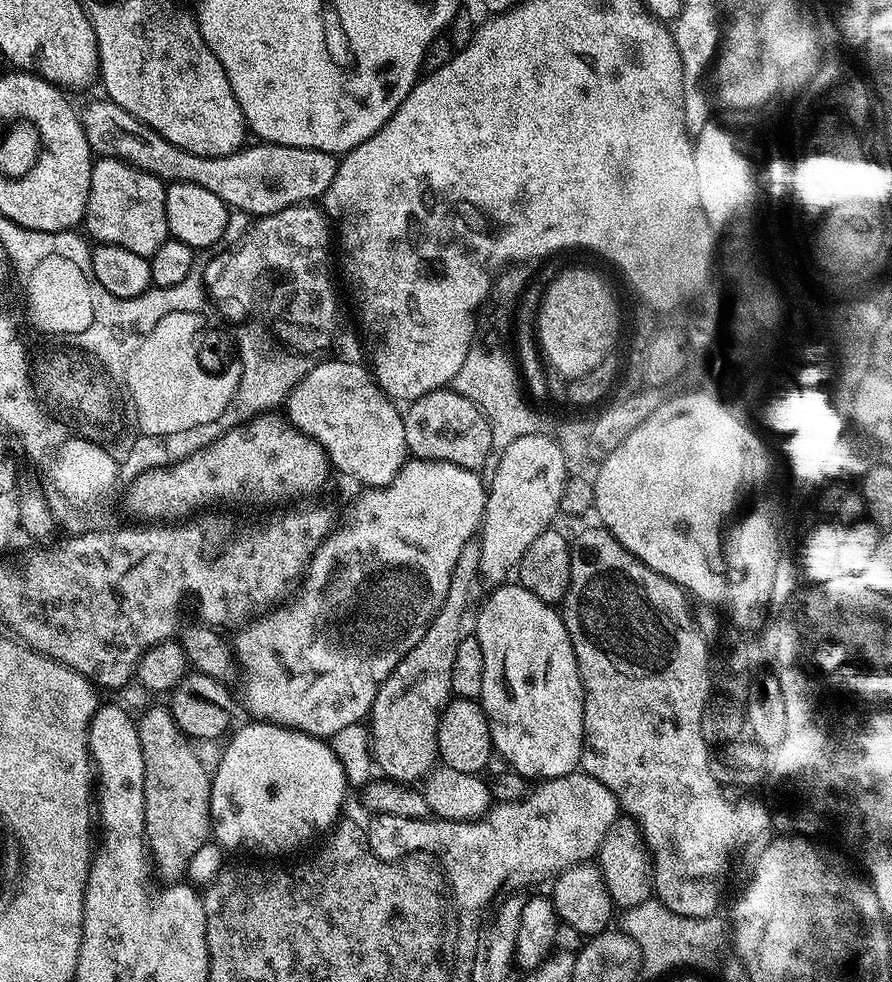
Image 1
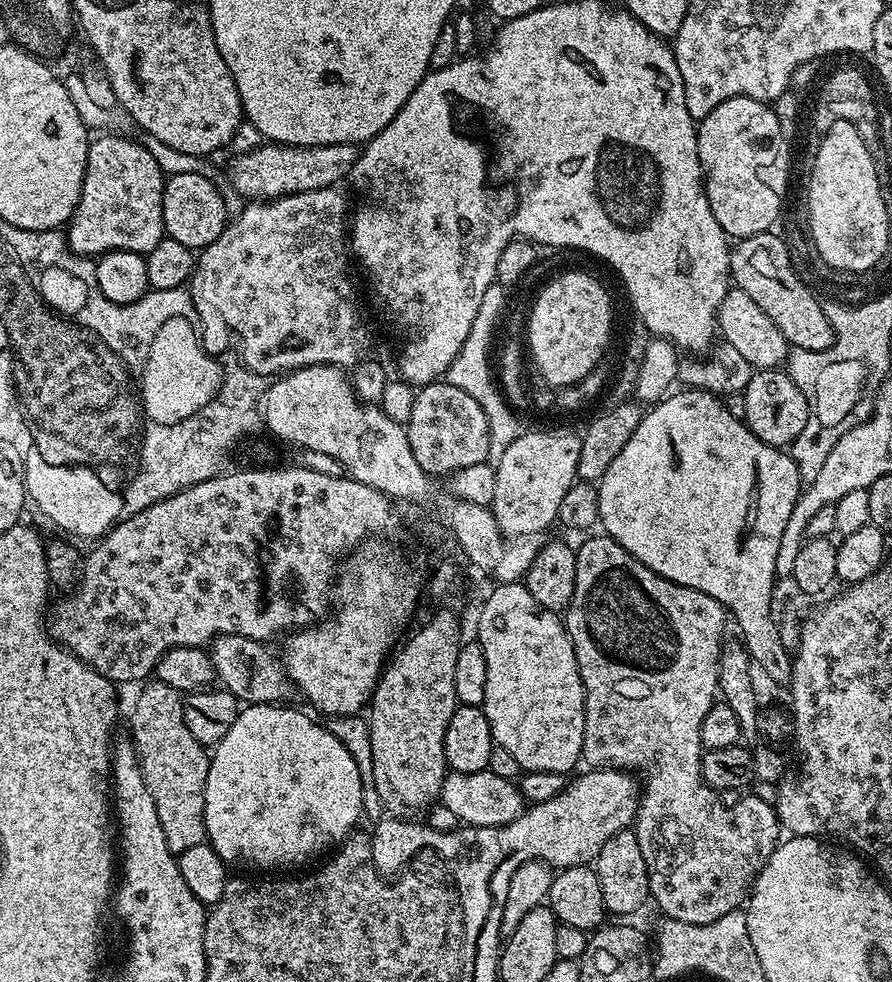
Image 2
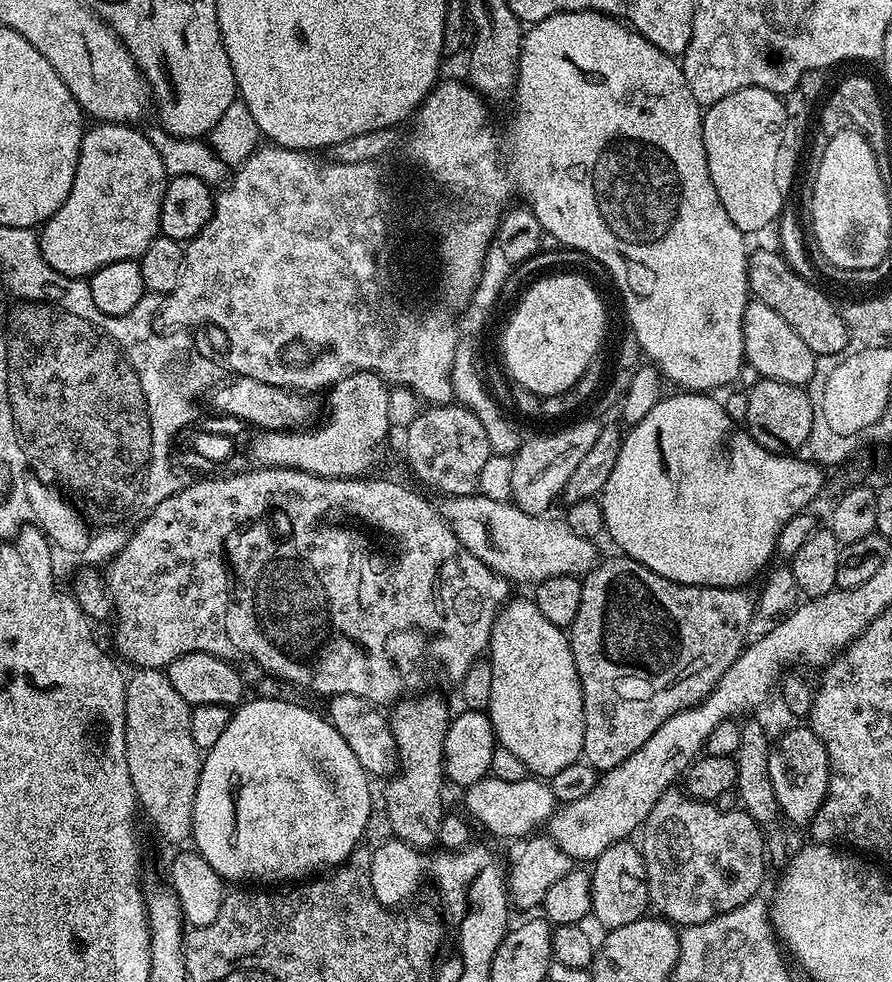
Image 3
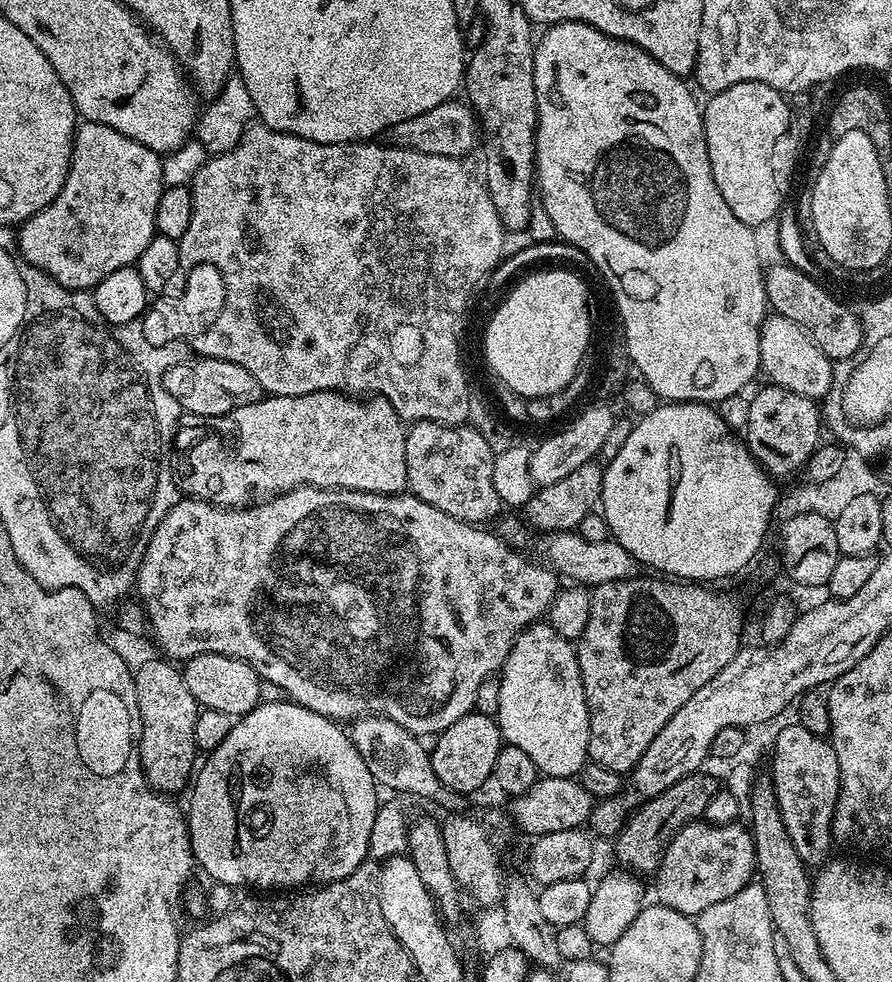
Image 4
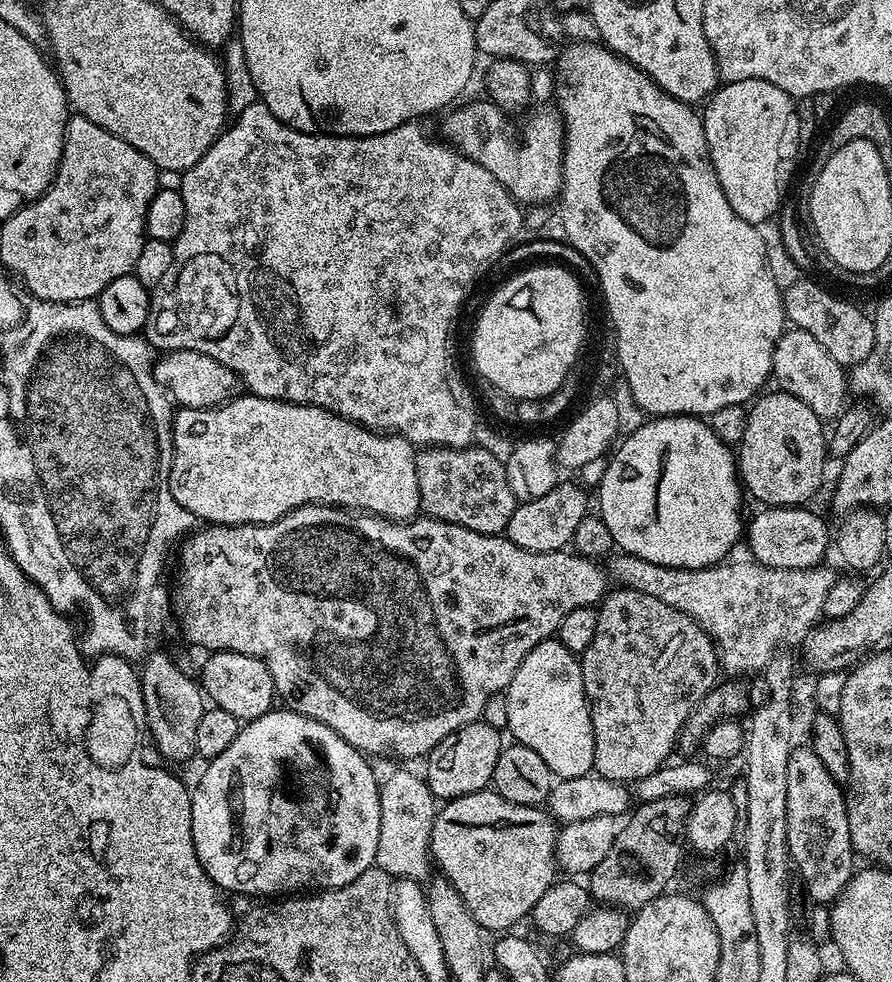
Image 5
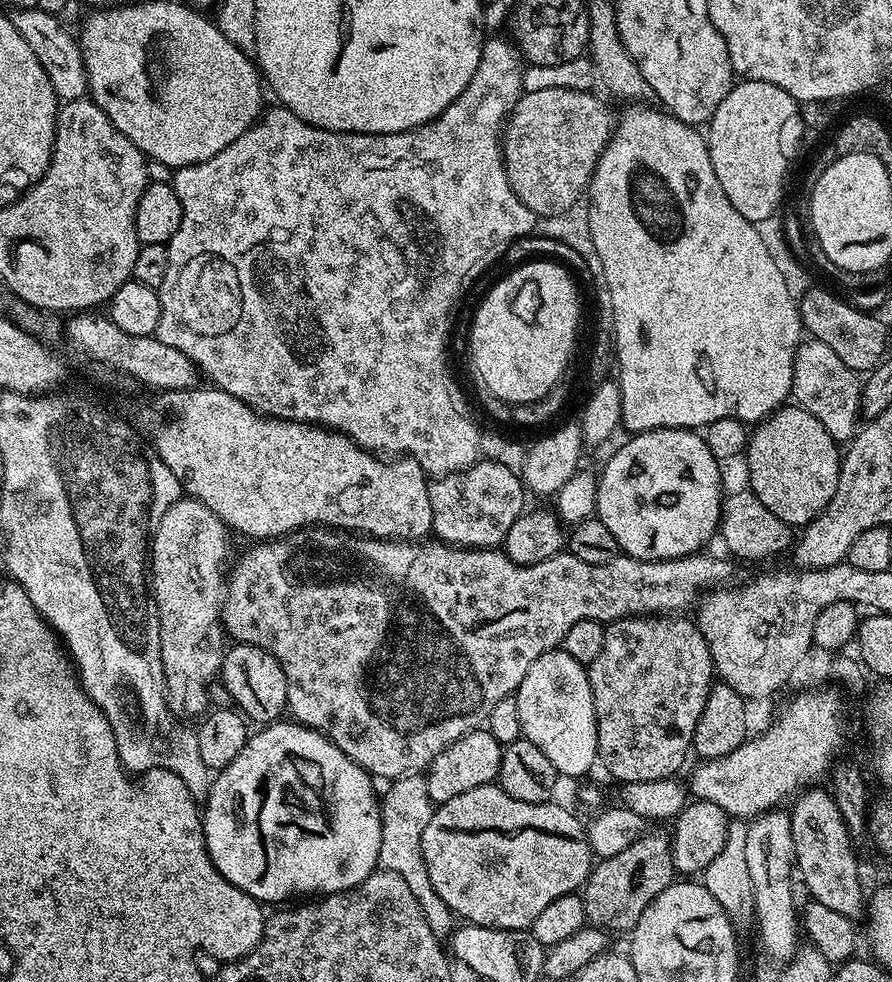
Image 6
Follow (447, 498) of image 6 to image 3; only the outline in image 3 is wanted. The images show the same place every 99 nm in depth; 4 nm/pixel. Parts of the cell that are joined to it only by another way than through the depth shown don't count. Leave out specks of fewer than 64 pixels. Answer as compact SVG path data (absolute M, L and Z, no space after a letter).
M459 402L446 404L433 404L425 407L425 412L420 412L408 424L408 433L404 436L404 452L408 455L408 464L412 472L428 488L440 492L445 496L470 496L479 489L482 466L494 455L490 446L490 438L486 438L486 430L482 422L474 418L469 408Z

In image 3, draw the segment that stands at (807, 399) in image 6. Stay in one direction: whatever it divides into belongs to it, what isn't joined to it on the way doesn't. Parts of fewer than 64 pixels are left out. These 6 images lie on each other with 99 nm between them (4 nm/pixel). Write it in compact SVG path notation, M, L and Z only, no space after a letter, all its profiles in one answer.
M755 298L749 299L742 322L742 334L744 359L747 367L757 372L757 377L801 386L811 384L816 353L810 350L810 346L806 346L806 342L802 342L802 338L798 338L797 332L775 310L770 310L770 306Z

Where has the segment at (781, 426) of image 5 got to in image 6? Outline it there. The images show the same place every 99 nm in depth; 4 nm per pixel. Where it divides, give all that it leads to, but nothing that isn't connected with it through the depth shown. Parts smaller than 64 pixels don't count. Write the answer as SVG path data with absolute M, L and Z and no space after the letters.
M799 406L788 407L777 408L751 429L746 449L747 487L770 514L778 514L790 526L803 526L818 518L834 498L842 452L814 414Z

